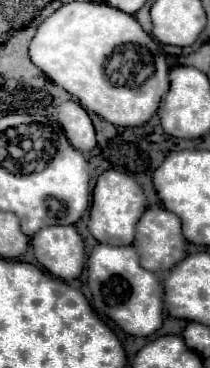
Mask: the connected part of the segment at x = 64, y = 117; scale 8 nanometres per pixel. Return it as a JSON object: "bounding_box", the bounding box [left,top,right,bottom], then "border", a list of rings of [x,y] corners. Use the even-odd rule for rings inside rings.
{"bounding_box":[58,100,96,152],"border":[[[68,100],[62,106],[58,106],[58,122],[64,128],[68,142],[76,150],[88,152],[96,146],[96,134],[94,134],[92,120],[78,102]]]}

